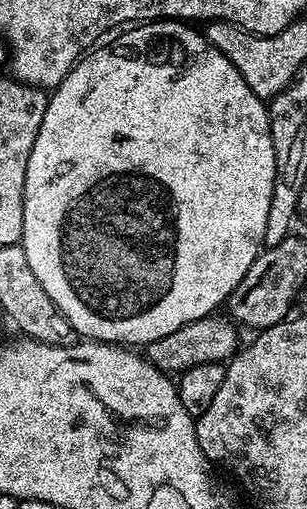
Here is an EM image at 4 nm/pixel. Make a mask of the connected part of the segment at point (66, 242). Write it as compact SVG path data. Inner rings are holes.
M157 19L147 23L137 24L129 28L121 37L113 36L109 45L100 43L91 51L84 54L76 65L62 79L62 83L51 90L46 107L46 115L42 115L42 127L38 127L38 139L34 139L34 151L30 151L30 163L26 163L26 187L24 188L24 214L22 215L22 244L26 251L26 259L30 262L30 268L34 270L34 276L38 283L46 290L46 295L56 304L56 310L74 327L74 331L81 338L101 343L115 343L125 347L147 347L154 339L162 339L162 335L170 335L178 331L178 327L186 327L186 323L194 323L194 319L211 317L216 309L227 302L228 297L242 283L246 271L254 263L256 256L265 248L264 236L266 235L266 215L270 212L270 195L274 195L274 179L276 178L276 156L274 155L274 139L270 131L270 119L268 118L268 105L265 98L254 95L250 87L246 87L246 79L238 75L238 67L218 51L204 37L199 28L185 23L179 19Z

